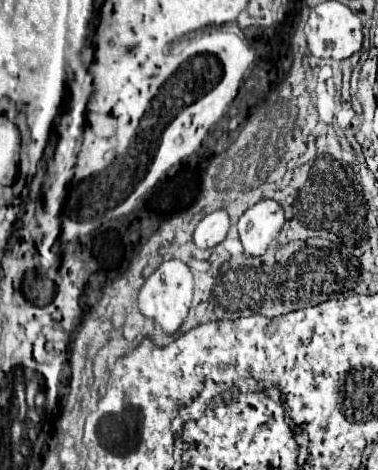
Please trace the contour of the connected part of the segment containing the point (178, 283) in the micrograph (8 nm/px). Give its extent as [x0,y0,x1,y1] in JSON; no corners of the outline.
[138,260,194,336]

